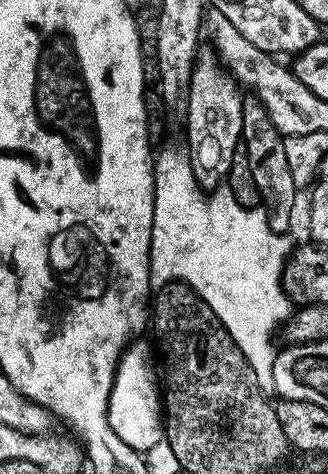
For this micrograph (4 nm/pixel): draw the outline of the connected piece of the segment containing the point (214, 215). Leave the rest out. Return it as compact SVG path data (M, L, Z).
M165 149L156 154L153 163L155 179L155 215L149 248L149 279L154 286L184 283L197 292L201 300L213 308L221 325L227 327L231 339L243 351L262 387L272 386L273 364L278 350L273 349L273 328L280 326L291 313L291 302L281 288L281 270L291 256L289 237L276 233L269 225L264 208L244 209L227 187L208 193L193 174L193 163L184 152Z

